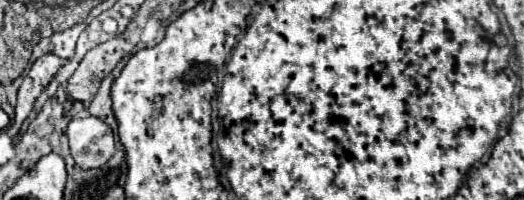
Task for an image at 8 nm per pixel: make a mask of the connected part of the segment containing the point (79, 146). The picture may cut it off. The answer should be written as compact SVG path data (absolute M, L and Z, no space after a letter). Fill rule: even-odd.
M95 116L73 118L67 126L71 156L83 170L101 168L115 152L113 130Z

